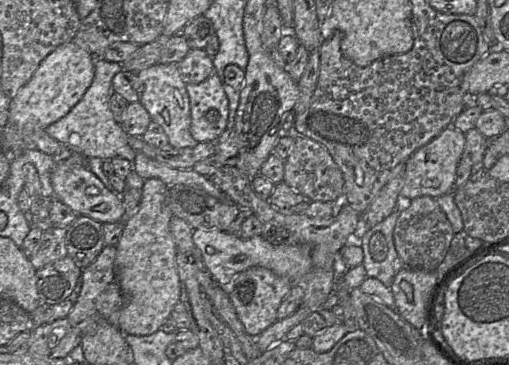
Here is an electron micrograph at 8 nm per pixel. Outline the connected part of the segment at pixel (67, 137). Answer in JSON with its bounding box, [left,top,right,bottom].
[45,59,136,163]

